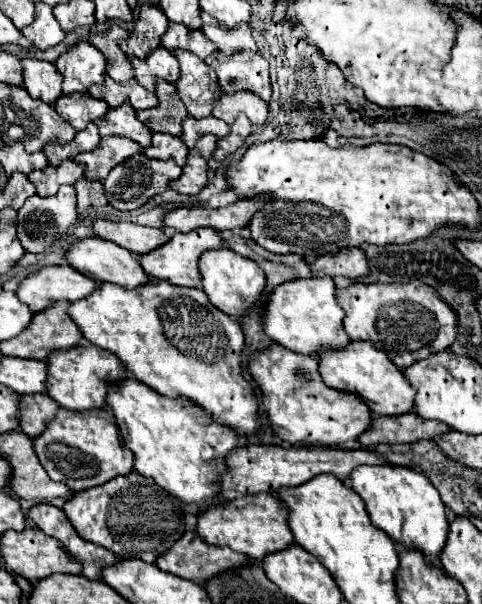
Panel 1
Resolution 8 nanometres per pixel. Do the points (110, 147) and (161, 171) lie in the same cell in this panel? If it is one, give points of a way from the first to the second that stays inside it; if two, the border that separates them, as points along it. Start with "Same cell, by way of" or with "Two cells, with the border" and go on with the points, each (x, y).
Two cells, with the border (102, 182), (105, 181), (105, 178), (115, 166), (122, 164), (131, 156), (144, 153)

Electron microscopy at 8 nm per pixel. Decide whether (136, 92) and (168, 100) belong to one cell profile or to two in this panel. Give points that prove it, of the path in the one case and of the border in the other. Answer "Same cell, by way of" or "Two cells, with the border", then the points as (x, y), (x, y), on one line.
Two cells, with the border (138, 111), (156, 108), (159, 105), (159, 99), (157, 98), (156, 93)

